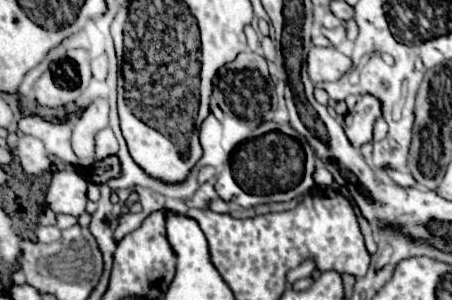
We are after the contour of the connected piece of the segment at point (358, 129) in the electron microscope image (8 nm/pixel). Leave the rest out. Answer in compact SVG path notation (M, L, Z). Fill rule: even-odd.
M364 94L358 104L344 116L344 130L346 136L350 138L350 142L354 144L354 148L360 148L366 142L372 142L372 126L374 120L382 116L382 102L372 96L372 94Z

